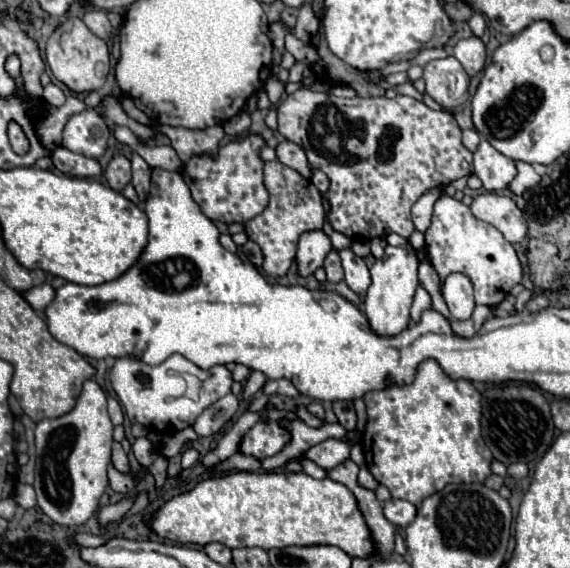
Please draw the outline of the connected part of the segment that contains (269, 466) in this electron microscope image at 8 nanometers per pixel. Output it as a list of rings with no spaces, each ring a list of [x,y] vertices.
[[[280,419],[278,421],[280,427],[284,427],[290,433],[290,441],[284,445],[284,449],[280,453],[276,453],[270,459],[263,459],[261,461],[262,467],[265,471],[274,471],[284,467],[284,463],[288,459],[298,459],[302,457],[310,447],[314,447],[316,443],[328,439],[328,437],[346,437],[346,429],[340,429],[340,425],[324,425],[320,429],[312,429],[308,427],[302,419]]]

